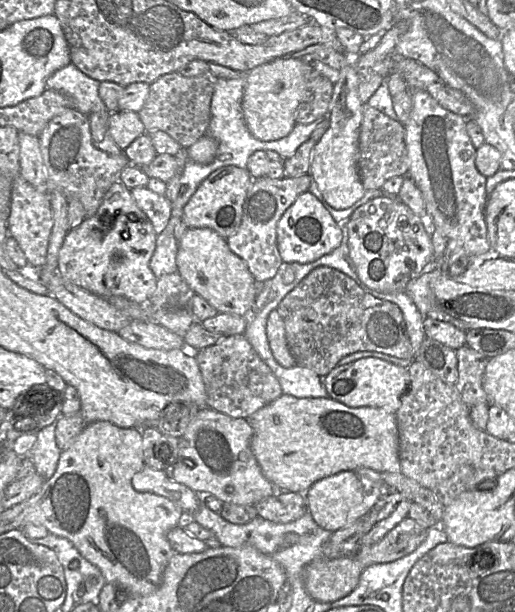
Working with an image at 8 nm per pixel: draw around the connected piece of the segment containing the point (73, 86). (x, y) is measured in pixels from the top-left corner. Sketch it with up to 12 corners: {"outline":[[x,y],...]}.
{"outline":[[70,62],[47,79],[88,116],[107,111],[99,83]]}

